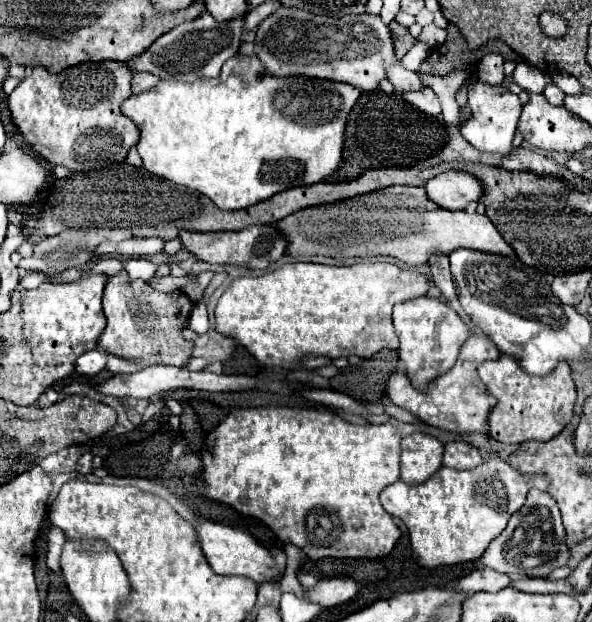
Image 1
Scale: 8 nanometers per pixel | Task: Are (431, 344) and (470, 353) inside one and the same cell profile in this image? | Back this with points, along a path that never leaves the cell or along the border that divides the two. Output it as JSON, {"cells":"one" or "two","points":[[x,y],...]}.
{"cells":"two","points":[[427,384],[437,376],[442,376],[445,372],[448,372],[456,364],[461,348],[467,343],[469,336],[473,332]]}

